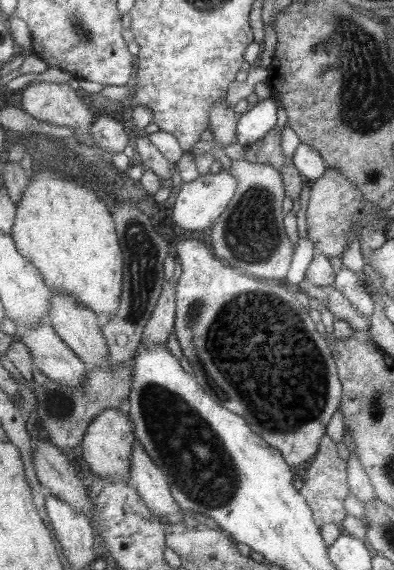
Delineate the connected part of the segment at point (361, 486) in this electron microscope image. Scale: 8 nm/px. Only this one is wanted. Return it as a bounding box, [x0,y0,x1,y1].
[342,426,375,504]

